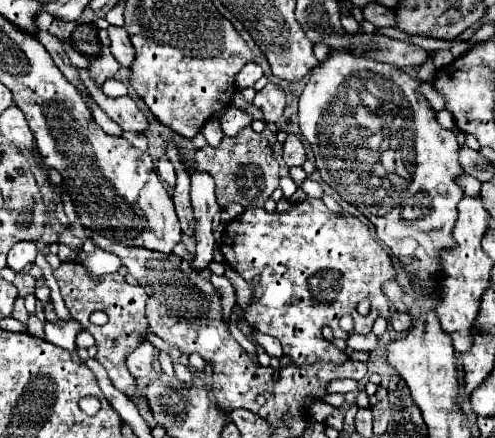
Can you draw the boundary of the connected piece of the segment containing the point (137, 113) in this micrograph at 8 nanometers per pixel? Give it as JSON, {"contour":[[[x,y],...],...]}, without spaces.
{"contour":[[[75,68],[84,85],[94,96],[96,104],[112,118],[116,124],[122,126],[122,130],[134,130],[134,132],[144,132],[148,128],[148,120],[142,114],[142,110],[136,106],[136,102],[130,96],[120,96],[120,98],[110,98],[102,92],[101,88],[96,88],[90,82],[88,73],[80,68]]]}

